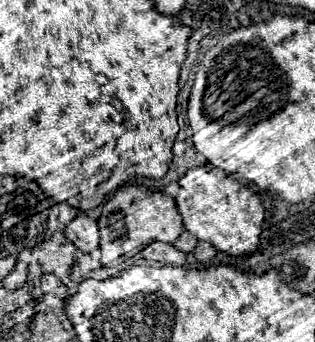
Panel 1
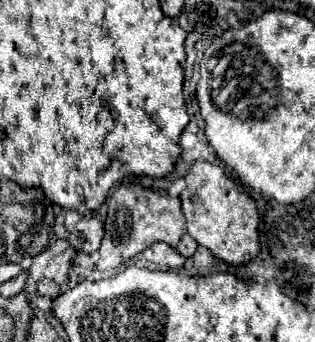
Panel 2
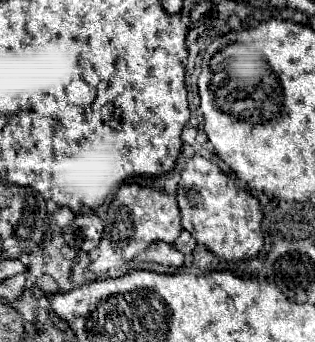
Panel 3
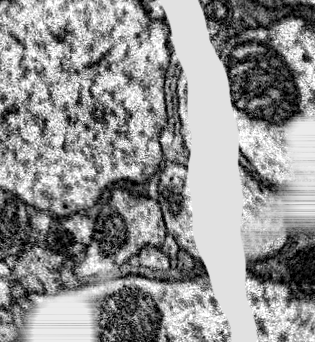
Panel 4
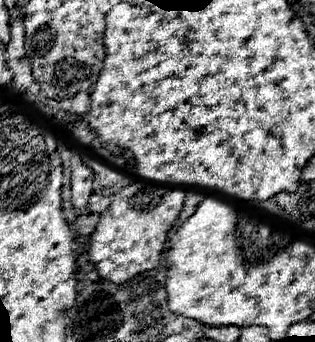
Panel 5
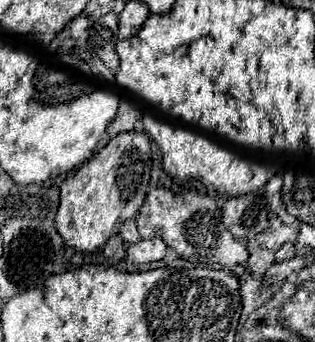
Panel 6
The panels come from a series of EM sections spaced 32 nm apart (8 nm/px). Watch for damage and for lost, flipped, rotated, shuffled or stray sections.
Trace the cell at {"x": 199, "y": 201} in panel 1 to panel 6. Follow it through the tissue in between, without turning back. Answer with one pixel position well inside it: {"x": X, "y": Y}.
{"x": 92, "y": 204}

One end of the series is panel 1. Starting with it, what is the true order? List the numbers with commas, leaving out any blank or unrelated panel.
1, 2, 3, 4, 5, 6

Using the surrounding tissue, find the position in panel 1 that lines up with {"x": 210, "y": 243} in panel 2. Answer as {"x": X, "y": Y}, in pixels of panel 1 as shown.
{"x": 212, "y": 238}

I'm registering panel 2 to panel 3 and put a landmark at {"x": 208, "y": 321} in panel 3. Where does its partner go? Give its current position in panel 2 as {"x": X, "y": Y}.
{"x": 207, "y": 322}

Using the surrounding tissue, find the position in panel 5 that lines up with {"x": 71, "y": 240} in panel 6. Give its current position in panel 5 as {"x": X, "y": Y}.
{"x": 102, "y": 270}

